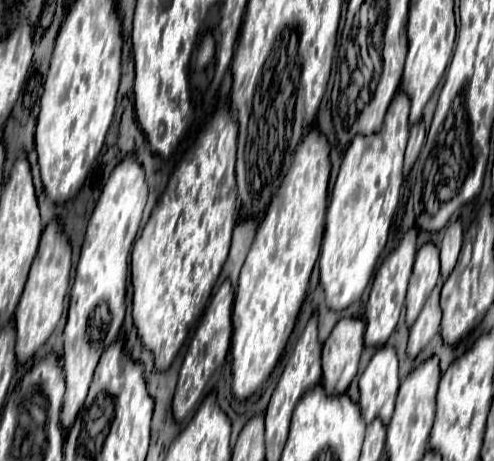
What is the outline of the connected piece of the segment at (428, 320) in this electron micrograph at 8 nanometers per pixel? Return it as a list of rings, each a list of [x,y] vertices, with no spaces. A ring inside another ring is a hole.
[[[441,280],[437,282],[435,290],[429,294],[419,318],[411,326],[409,334],[409,344],[407,344],[407,356],[415,358],[419,350],[441,330],[441,306],[439,306],[439,290],[441,290]]]

